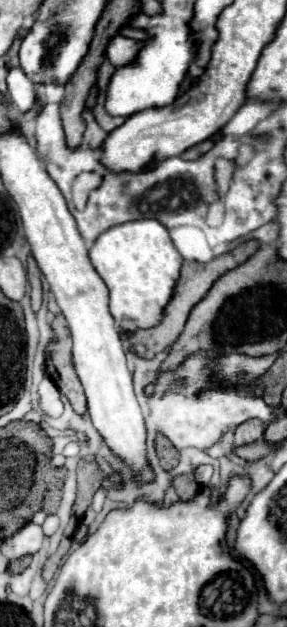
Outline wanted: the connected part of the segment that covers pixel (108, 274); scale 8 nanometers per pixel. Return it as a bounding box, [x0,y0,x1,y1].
[90,220,184,340]

